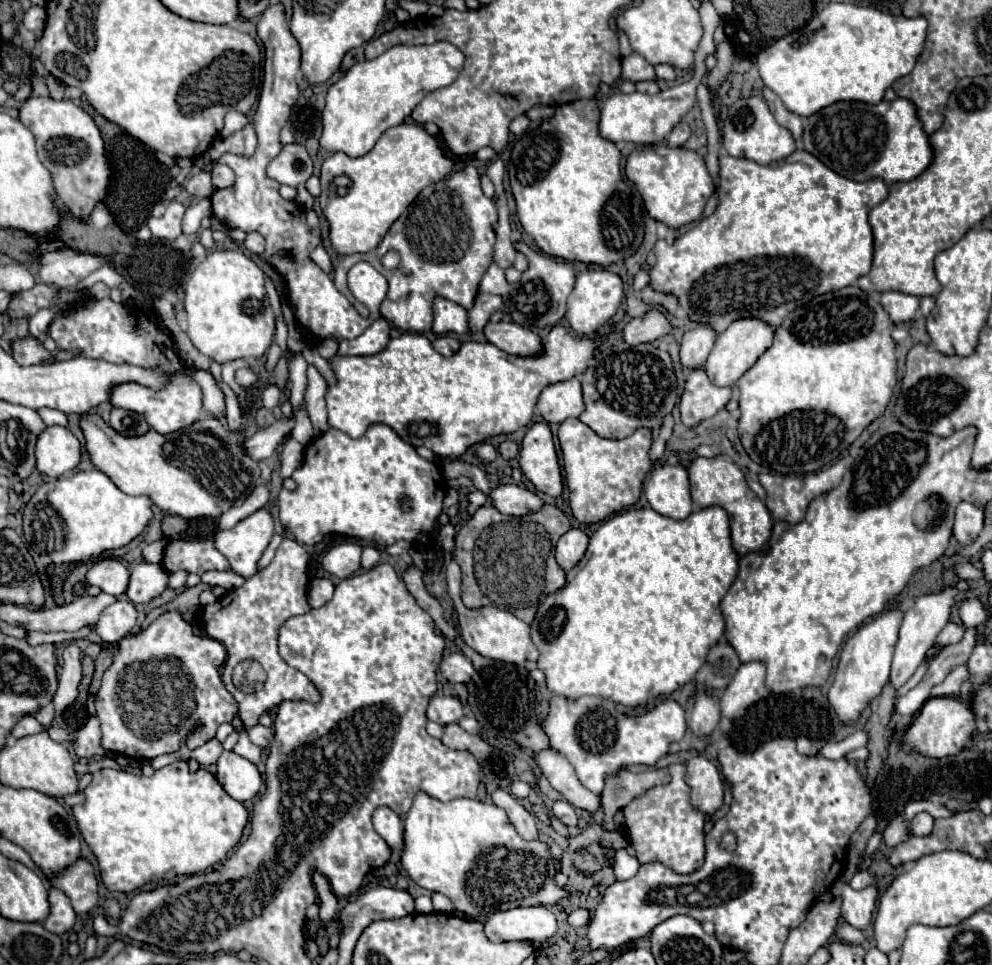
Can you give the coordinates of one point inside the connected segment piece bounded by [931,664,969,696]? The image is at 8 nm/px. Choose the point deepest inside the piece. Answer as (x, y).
(950, 687)

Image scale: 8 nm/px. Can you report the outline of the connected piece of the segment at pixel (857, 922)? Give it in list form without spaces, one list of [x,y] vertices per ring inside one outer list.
[[[841,882],[837,886],[839,888],[833,888],[833,894],[843,900],[843,904],[841,904],[843,920],[849,922],[851,926],[859,928],[859,930],[865,930],[871,924],[871,920],[873,920],[873,912],[877,908],[879,890],[875,886],[869,886],[865,890],[855,892],[845,882]]]

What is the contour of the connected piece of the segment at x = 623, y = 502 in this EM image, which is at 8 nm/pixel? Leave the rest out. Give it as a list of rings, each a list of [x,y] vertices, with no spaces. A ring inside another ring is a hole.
[[[569,418],[559,428],[559,442],[561,442],[561,452],[563,452],[563,468],[567,474],[567,486],[571,492],[569,506],[577,522],[583,522],[583,524],[599,524],[611,518],[613,514],[633,506],[641,496],[643,482],[647,480],[651,468],[655,466],[655,460],[649,456],[649,448],[653,442],[649,428],[639,428],[637,432],[633,432],[631,436],[623,440],[601,440],[589,426],[581,424],[581,420]]]

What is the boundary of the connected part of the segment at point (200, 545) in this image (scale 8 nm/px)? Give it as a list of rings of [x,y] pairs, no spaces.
[[[175,540],[169,542],[163,566],[167,572],[187,570],[193,574],[203,574],[207,570],[227,570],[227,560],[213,548],[213,540]]]

